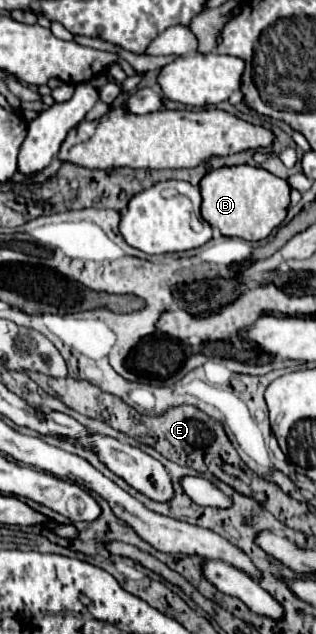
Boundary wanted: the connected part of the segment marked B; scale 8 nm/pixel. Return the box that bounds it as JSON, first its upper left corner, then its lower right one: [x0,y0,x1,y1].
[200,166,290,242]

